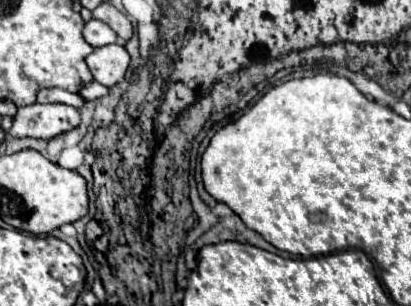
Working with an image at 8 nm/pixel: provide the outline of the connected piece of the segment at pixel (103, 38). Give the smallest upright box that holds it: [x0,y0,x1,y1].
[84,18,118,48]

